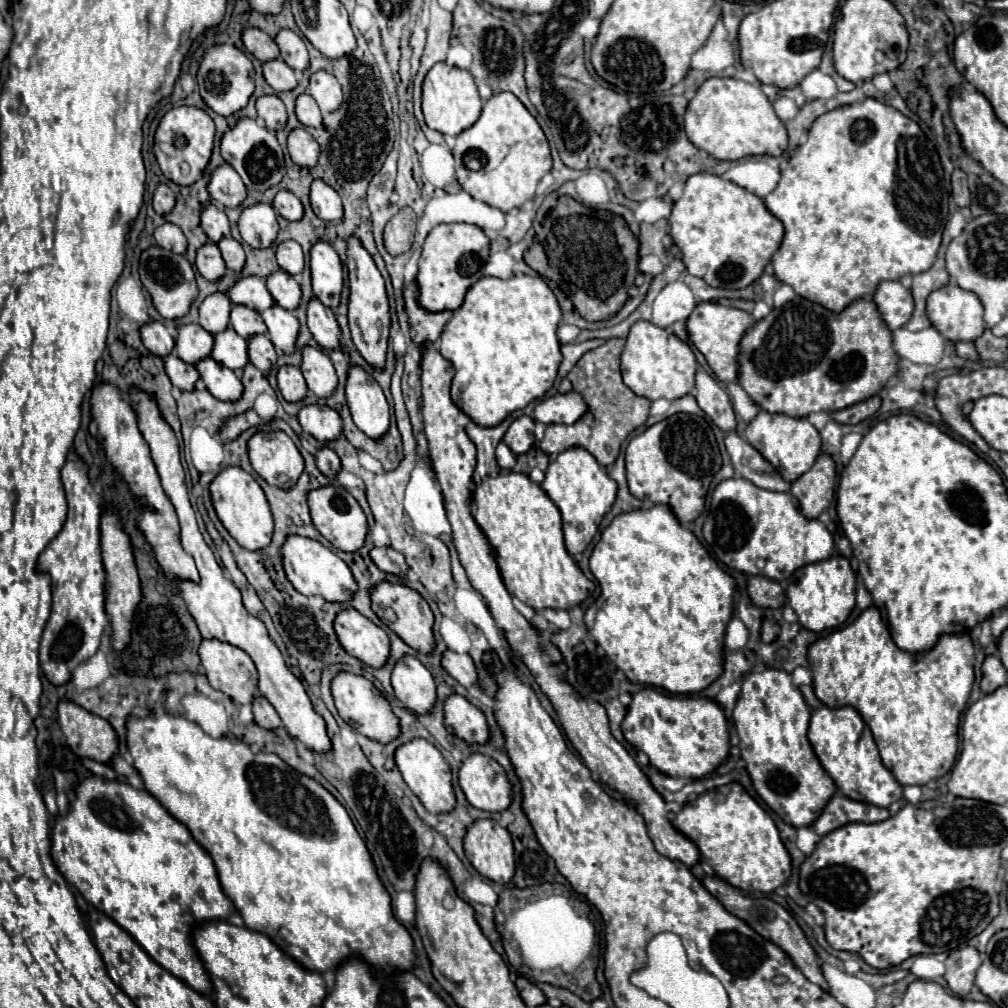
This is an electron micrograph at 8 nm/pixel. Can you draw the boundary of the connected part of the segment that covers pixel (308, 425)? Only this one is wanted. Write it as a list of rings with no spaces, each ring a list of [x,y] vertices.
[[[304,406],[298,420],[302,430],[320,442],[332,442],[342,436],[342,418],[328,406]]]

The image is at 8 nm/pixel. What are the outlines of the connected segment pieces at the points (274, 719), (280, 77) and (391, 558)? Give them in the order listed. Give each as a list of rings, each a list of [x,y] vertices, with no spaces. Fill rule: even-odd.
[[[256,696],[252,700],[252,714],[254,714],[254,722],[266,730],[278,728],[282,724],[278,712],[274,710],[274,706],[264,696]]]
[[[270,60],[264,64],[264,78],[276,92],[288,92],[296,88],[294,70],[284,60]]]
[[[374,548],[370,552],[370,558],[374,560],[374,564],[388,572],[388,574],[394,574],[394,576],[400,576],[400,578],[406,578],[406,572],[408,572],[408,564],[404,560],[404,556],[400,552],[396,552],[394,548]]]

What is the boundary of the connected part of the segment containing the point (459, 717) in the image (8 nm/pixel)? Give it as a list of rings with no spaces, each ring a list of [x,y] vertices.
[[[450,696],[444,704],[446,728],[450,734],[466,740],[468,744],[486,744],[490,738],[490,728],[486,716],[480,708],[470,704],[464,696]]]

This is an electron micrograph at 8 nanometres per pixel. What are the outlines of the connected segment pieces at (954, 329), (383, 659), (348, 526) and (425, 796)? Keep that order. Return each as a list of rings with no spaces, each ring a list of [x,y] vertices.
[[[956,284],[932,292],[926,312],[932,326],[950,342],[974,342],[986,330],[982,302]]]
[[[346,608],[336,616],[334,630],[344,650],[362,660],[370,668],[382,668],[390,658],[390,638],[372,620],[354,608]]]
[[[342,486],[318,488],[318,490],[310,492],[308,506],[310,506],[314,526],[326,540],[330,540],[332,546],[336,546],[342,552],[356,552],[364,546],[364,540],[368,534],[368,522],[366,522],[366,516],[362,512],[360,504],[354,500],[354,496],[346,488],[342,488]]]
[[[416,738],[396,750],[396,764],[404,776],[404,782],[412,788],[412,792],[420,798],[424,808],[432,814],[452,812],[456,806],[456,796],[452,788],[452,772],[446,764],[442,752],[424,738]]]

